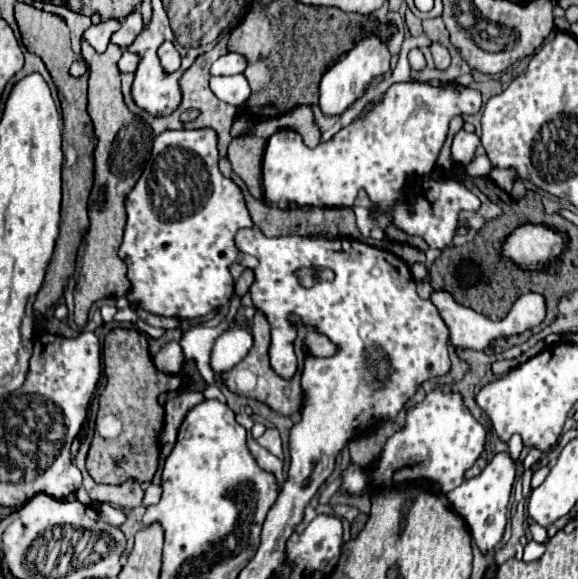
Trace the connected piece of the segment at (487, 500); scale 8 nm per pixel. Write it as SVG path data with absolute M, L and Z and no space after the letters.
M496 454L492 462L474 478L464 480L458 488L446 494L450 508L464 520L470 536L482 554L488 554L498 546L506 528L506 506L514 484L514 462L508 454Z

